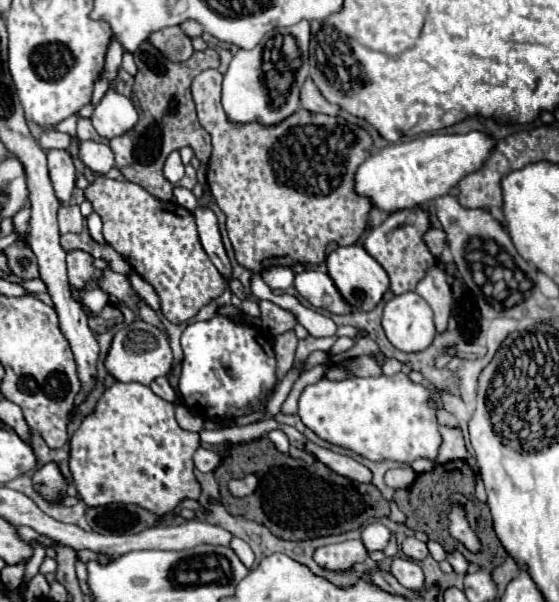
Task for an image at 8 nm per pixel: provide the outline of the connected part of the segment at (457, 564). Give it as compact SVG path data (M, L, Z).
M454 551L452 554L448 554L448 562L454 566L454 570L456 570L458 574L466 574L468 562L466 562L466 558L464 558L460 552Z

